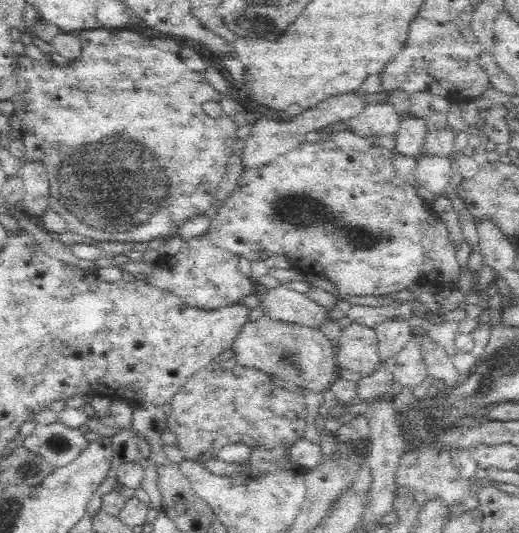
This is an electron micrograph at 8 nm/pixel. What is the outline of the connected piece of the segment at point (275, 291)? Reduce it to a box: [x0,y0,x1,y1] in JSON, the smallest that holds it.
[256,284,327,327]

